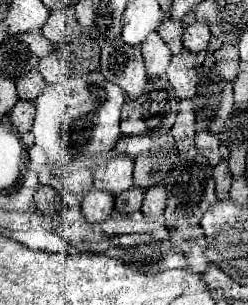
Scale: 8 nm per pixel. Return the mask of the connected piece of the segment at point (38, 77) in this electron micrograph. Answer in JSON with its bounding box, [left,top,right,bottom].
[17,69,45,101]

